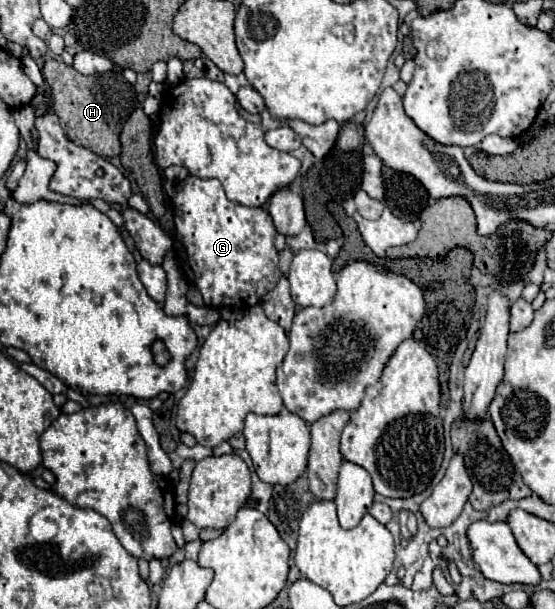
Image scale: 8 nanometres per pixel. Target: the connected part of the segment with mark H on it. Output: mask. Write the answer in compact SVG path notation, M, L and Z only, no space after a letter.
M45 58L43 78L51 86L51 92L55 98L53 110L59 116L61 126L67 132L67 136L75 144L79 144L103 158L119 156L119 152L121 152L119 134L121 134L125 120L135 110L135 102L137 102L137 92L123 78L121 70L117 68L109 74L85 76L85 74L79 74L75 68L67 66L59 58Z

